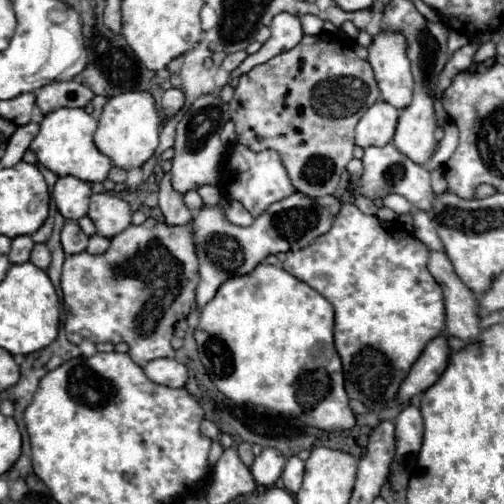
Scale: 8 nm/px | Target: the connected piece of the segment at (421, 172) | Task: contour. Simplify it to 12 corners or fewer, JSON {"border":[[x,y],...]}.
{"border":[[392,144],[366,148],[350,194],[396,192],[432,210],[430,172]]}

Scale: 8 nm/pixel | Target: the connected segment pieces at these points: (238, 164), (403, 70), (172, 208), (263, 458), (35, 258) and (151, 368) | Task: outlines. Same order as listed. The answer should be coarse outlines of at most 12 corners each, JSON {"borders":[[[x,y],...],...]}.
{"borders":[[[234,144],[224,192],[258,218],[294,186],[274,150]],[[402,32],[368,48],[382,100],[406,108],[414,80]],[[170,174],[160,182],[158,206],[168,226],[192,224],[184,196],[174,192]],[[264,448],[250,472],[262,486],[282,474],[286,458],[276,448]],[[34,244],[30,262],[42,270],[50,264],[46,244]],[[172,358],[144,366],[150,380],[168,388],[188,382],[188,368]]]}

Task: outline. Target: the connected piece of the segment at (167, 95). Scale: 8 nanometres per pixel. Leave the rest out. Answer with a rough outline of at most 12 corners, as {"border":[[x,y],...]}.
{"border":[[170,88],[162,96],[164,116],[184,106],[184,92]]}

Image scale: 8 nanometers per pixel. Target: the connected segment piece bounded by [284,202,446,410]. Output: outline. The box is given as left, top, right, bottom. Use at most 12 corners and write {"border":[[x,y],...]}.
{"border":[[344,202],[288,270],[336,310],[346,394],[396,398],[444,332],[412,234]]}

